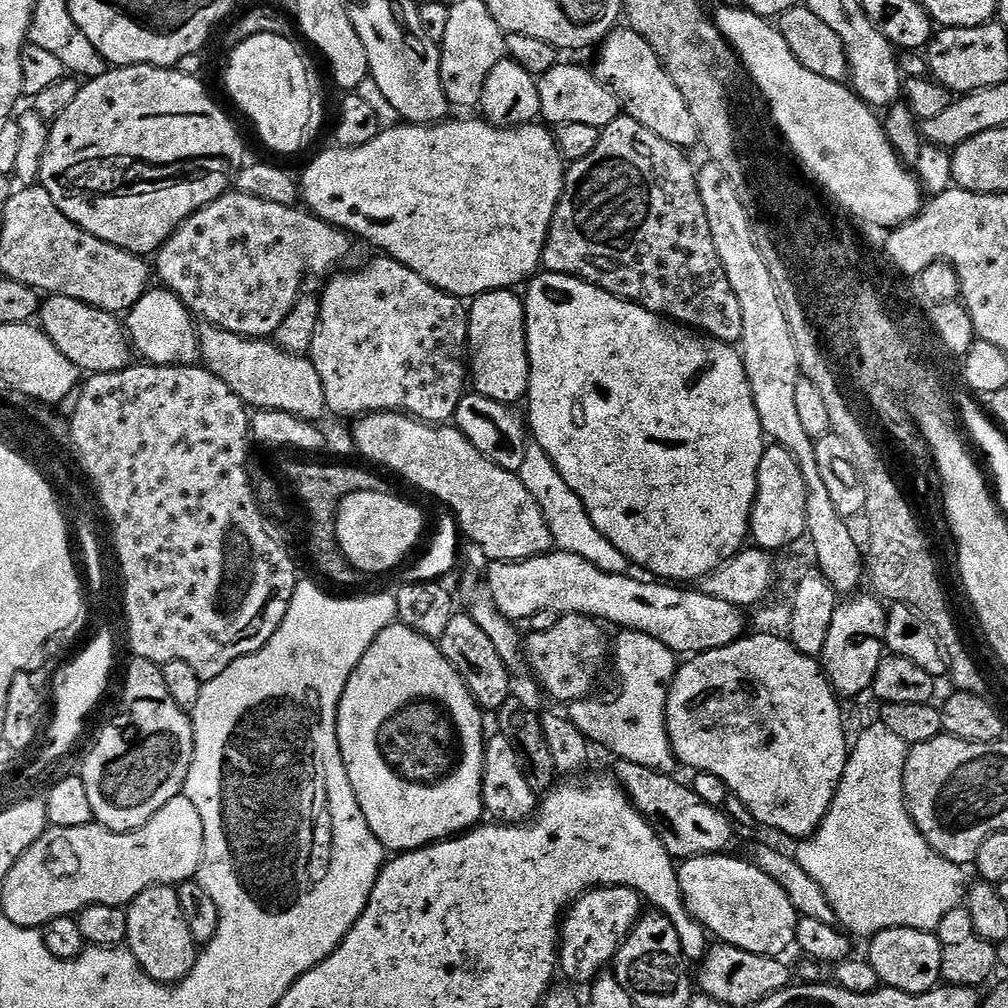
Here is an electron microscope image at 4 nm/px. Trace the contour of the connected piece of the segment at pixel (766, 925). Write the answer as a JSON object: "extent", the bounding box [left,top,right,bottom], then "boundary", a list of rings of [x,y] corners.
{"extent":[679,854,797,957],"boundary":[[[733,854],[719,856],[695,856],[679,865],[680,889],[684,895],[684,905],[693,918],[707,930],[719,943],[729,944],[738,950],[746,950],[759,956],[783,957],[784,951],[796,942],[797,915],[794,906],[790,906],[790,898],[786,898],[786,890],[774,882],[751,859],[739,860]]]}

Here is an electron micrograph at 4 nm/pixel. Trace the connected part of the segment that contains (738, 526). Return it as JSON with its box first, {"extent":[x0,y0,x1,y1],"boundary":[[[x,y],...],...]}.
{"extent":[522,271,766,582],"boundary":[[[541,271],[527,281],[527,288],[528,293],[523,293],[522,299],[524,313],[526,314],[528,357],[530,358],[530,382],[528,383],[528,395],[526,397],[526,405],[528,404],[526,423],[530,429],[531,439],[538,446],[542,446],[542,450],[546,450],[546,454],[550,458],[550,462],[554,462],[558,474],[562,474],[562,478],[566,478],[566,486],[570,486],[570,490],[574,490],[574,494],[578,494],[582,506],[586,506],[586,514],[590,514],[590,522],[594,522],[594,526],[598,526],[598,534],[602,534],[611,544],[618,546],[618,550],[622,550],[622,554],[626,554],[628,561],[635,567],[637,564],[640,568],[649,568],[653,572],[649,572],[653,577],[659,578],[664,582],[692,582],[688,580],[699,582],[705,576],[712,575],[725,560],[737,556],[749,539],[752,527],[752,507],[756,502],[756,491],[758,490],[758,466],[762,462],[762,454],[766,447],[766,437],[762,430],[762,422],[758,422],[758,410],[754,410],[754,394],[750,390],[750,382],[744,369],[744,362],[740,359],[739,351],[733,345],[724,344],[722,341],[711,339],[707,335],[694,334],[693,329],[687,326],[681,326],[667,318],[658,318],[655,312],[633,304],[631,300],[624,300],[620,296],[610,294],[590,282],[579,280],[576,276]]]}

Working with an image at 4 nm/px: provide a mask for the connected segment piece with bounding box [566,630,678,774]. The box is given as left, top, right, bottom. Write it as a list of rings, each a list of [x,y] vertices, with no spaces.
[[[624,630],[619,635],[614,640],[614,668],[616,664],[620,693],[613,700],[585,698],[571,701],[566,715],[587,740],[593,745],[609,748],[613,757],[638,762],[638,766],[646,766],[655,772],[675,773],[678,761],[668,737],[666,710],[678,667],[677,653],[672,652],[670,646],[662,646],[658,638],[650,638],[650,634]]]

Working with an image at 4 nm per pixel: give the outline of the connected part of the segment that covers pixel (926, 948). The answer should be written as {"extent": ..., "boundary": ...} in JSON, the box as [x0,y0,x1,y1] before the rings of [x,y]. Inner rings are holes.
{"extent":[866,928,942,996],"boundary":[[[891,928],[882,930],[867,941],[866,958],[874,966],[881,985],[902,990],[911,996],[929,992],[942,980],[942,946],[935,931],[923,932],[917,928]]]}

